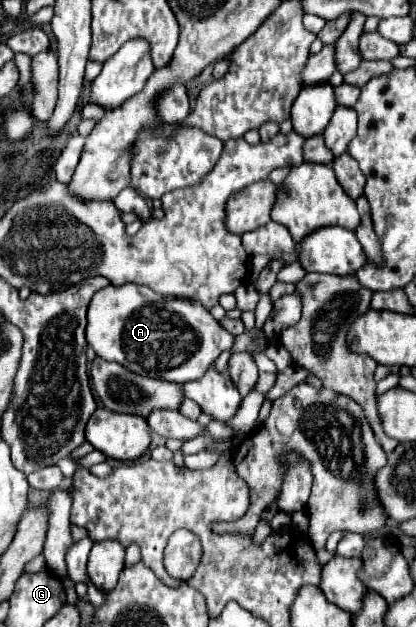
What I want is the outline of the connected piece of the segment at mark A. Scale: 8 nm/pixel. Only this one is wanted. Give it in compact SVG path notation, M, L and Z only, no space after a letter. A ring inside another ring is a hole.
M109 284L105 290L99 290L91 298L87 320L89 320L87 342L97 356L101 356L103 360L119 362L121 366L125 366L135 374L159 378L175 384L185 384L201 378L219 358L219 354L229 350L233 344L233 334L225 332L223 326L219 326L219 322L211 316L207 308L203 308L201 302L183 300L183 298L165 298L149 290L147 286L139 286L139 284L125 284L125 286Z

